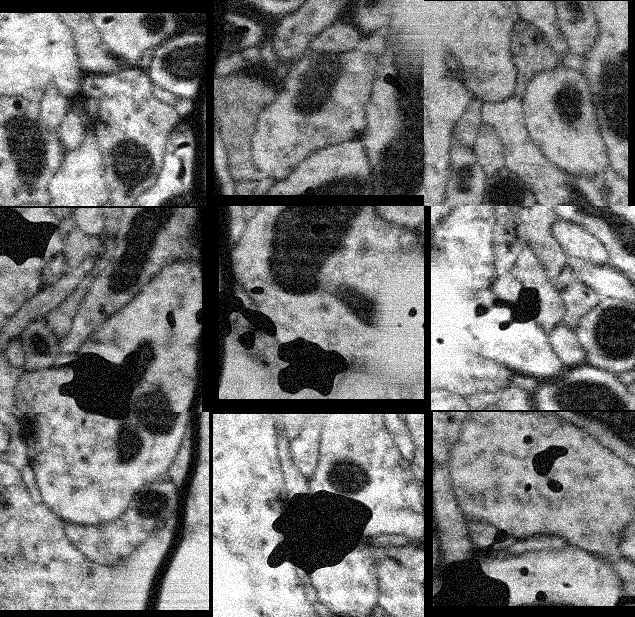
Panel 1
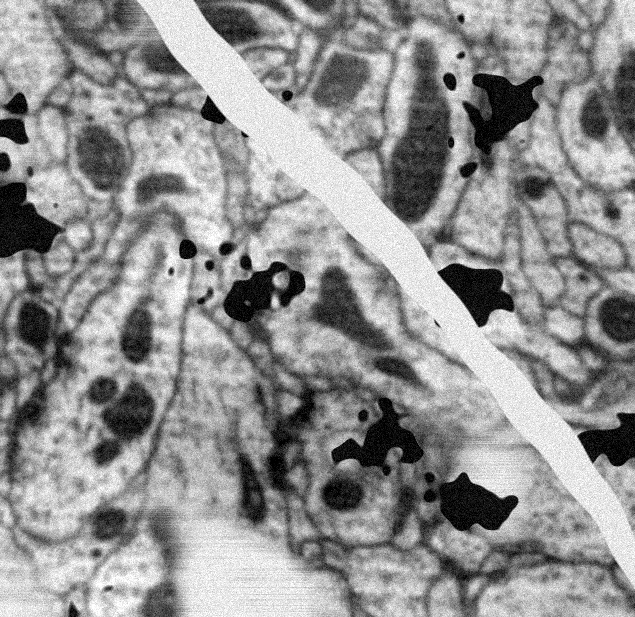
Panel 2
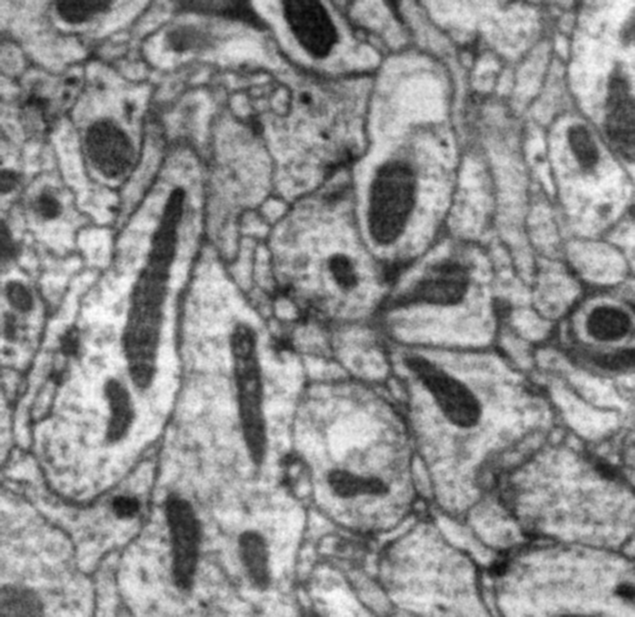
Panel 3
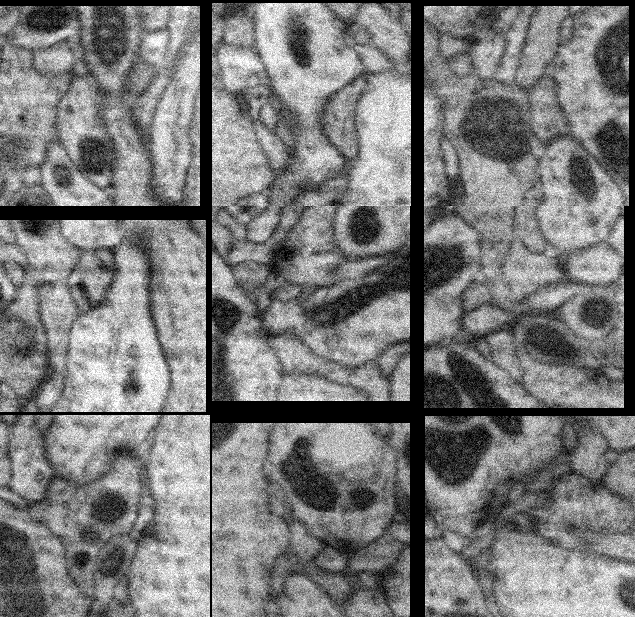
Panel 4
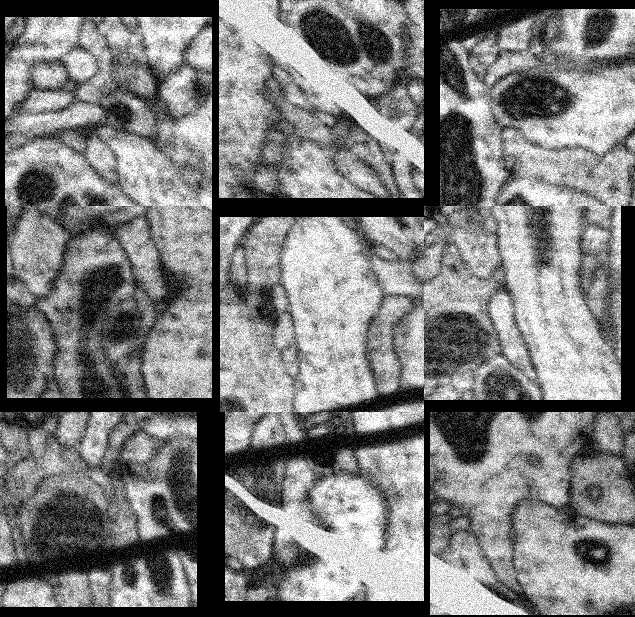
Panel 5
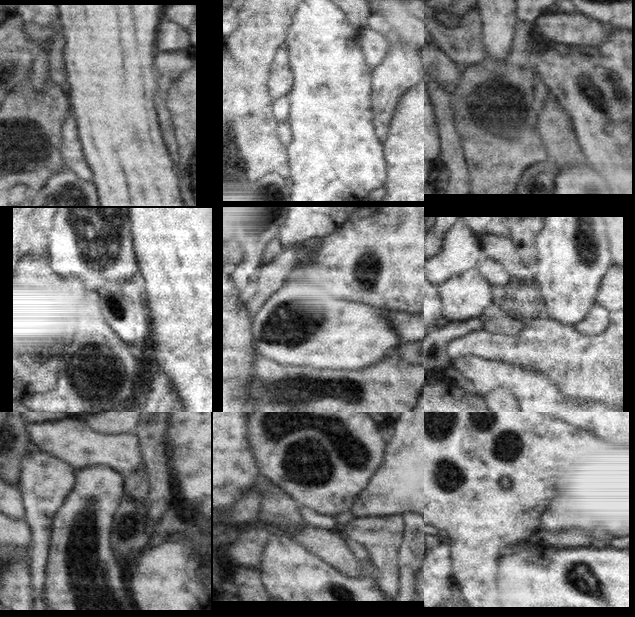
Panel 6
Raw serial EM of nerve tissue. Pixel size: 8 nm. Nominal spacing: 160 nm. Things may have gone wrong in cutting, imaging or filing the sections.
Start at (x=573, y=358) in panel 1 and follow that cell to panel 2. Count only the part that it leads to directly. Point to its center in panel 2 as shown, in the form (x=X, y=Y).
(x=568, y=328)

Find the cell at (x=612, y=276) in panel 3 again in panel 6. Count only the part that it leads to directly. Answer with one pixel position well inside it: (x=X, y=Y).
(x=617, y=293)

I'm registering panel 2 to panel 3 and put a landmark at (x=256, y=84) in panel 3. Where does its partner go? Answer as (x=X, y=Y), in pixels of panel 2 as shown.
(x=275, y=69)

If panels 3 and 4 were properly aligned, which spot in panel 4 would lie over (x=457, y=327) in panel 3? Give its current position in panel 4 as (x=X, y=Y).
(x=445, y=323)

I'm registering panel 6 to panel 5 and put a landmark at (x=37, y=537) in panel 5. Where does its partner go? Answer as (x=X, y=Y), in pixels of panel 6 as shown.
(x=462, y=110)

